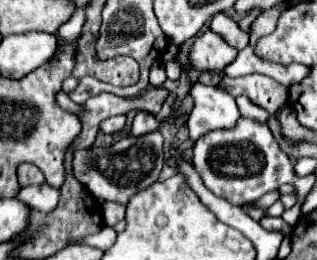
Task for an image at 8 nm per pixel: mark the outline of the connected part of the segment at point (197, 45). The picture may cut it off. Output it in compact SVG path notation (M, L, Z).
M204 31L194 39L188 51L188 63L198 71L220 73L226 65L230 65L236 59L236 55L238 51L226 45L224 39L216 37L216 33L212 31Z

